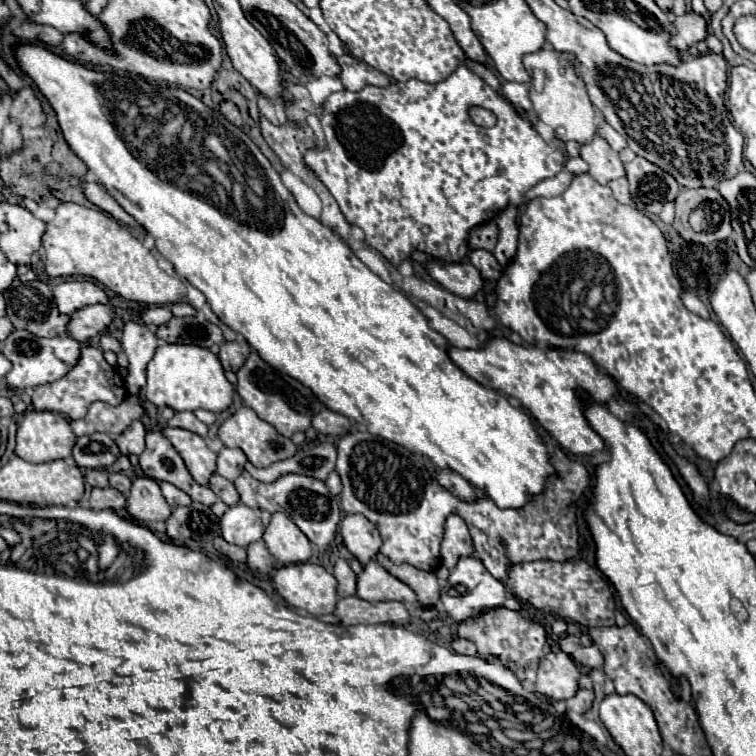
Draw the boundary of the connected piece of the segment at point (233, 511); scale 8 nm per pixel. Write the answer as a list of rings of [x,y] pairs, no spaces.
[[[242,502],[226,510],[226,514],[220,520],[220,528],[224,540],[236,546],[248,546],[256,540],[262,540],[264,534],[264,526],[258,512]]]

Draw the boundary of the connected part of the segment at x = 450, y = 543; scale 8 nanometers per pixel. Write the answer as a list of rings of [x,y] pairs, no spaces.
[[[452,514],[446,520],[444,540],[442,540],[442,548],[440,548],[442,564],[448,570],[452,570],[462,556],[472,556],[472,552],[474,552],[474,548],[472,548],[472,538],[466,528],[466,522],[460,516]]]

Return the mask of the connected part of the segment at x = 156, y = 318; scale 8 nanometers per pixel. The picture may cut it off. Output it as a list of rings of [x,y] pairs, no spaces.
[[[152,306],[152,308],[148,308],[148,310],[142,312],[142,320],[146,324],[160,326],[160,324],[166,324],[170,318],[172,318],[172,312],[170,312],[168,306]]]

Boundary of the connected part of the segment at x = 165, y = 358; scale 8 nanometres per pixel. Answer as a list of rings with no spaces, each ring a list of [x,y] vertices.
[[[162,344],[148,364],[148,382],[144,396],[158,408],[168,406],[174,412],[194,412],[198,408],[220,414],[232,404],[234,386],[226,380],[216,354],[194,344]]]

